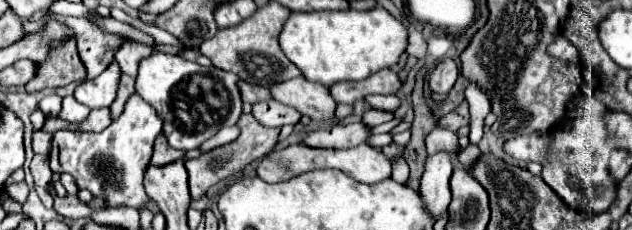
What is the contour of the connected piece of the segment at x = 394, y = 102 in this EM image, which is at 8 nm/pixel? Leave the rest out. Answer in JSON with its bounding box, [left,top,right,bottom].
[366,94,400,112]

